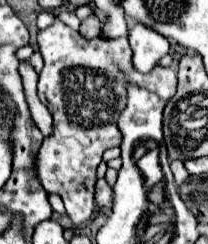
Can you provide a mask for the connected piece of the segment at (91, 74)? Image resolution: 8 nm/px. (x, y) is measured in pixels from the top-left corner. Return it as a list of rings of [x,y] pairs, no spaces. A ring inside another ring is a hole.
[[[55,20],[43,32],[39,32],[37,42],[39,42],[39,52],[45,60],[45,66],[39,74],[37,94],[39,94],[39,100],[49,108],[49,112],[53,116],[53,134],[47,136],[39,148],[37,172],[39,172],[39,180],[41,180],[45,192],[59,194],[71,222],[75,226],[81,226],[87,220],[91,220],[93,210],[95,210],[93,194],[95,194],[95,182],[97,182],[97,166],[103,158],[103,152],[107,148],[119,146],[123,140],[119,126],[115,126],[115,116],[119,116],[119,112],[123,112],[123,108],[127,104],[127,84],[147,88],[149,92],[155,92],[161,100],[169,100],[175,94],[177,74],[173,68],[163,68],[163,66],[157,66],[149,74],[141,74],[131,64],[131,48],[129,48],[127,38],[87,40],[59,20]]]

